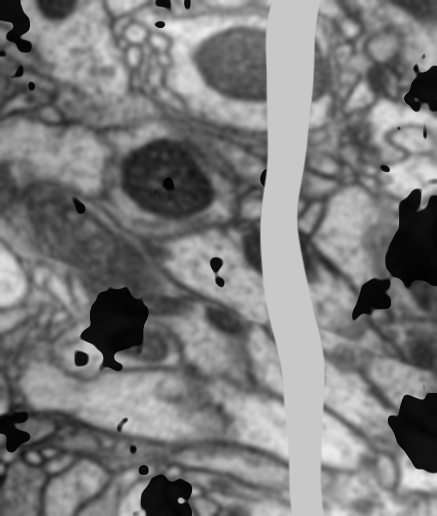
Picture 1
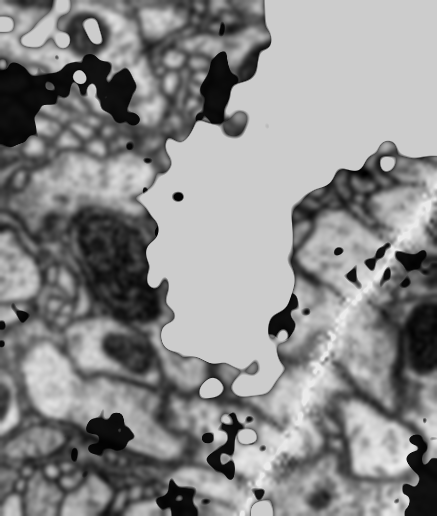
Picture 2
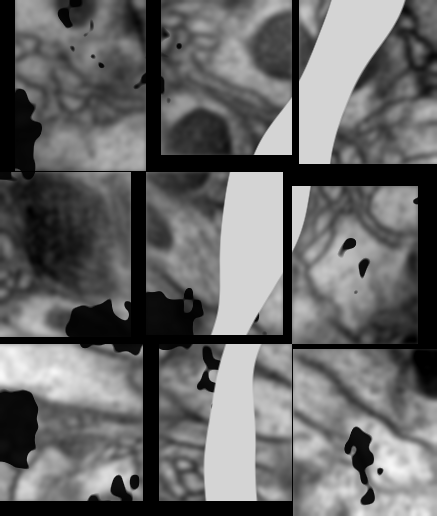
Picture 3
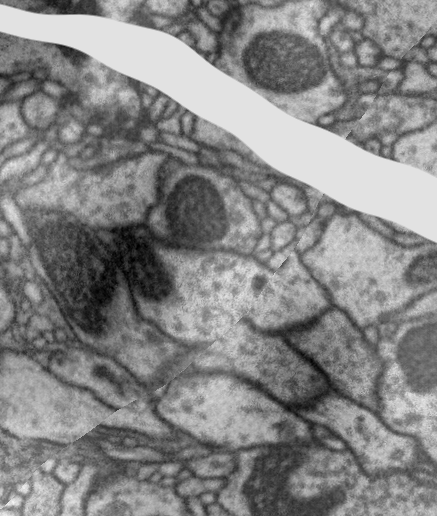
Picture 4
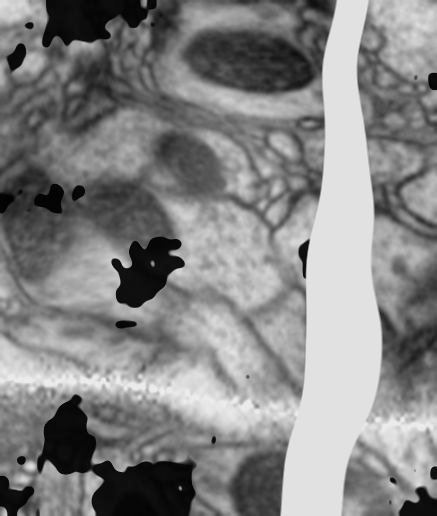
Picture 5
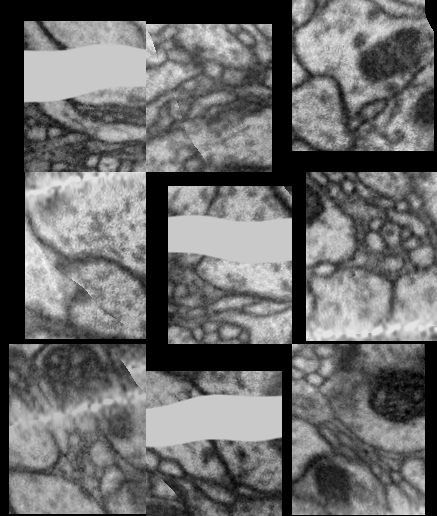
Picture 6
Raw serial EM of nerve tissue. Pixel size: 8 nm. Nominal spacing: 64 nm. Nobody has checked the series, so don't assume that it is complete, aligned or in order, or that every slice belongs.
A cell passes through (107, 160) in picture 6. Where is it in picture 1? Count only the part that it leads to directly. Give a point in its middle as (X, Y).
(61, 463)

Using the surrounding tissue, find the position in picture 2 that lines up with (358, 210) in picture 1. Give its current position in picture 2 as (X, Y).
(343, 232)

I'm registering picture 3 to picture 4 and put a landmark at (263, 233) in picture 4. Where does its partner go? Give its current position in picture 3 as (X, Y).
(310, 222)

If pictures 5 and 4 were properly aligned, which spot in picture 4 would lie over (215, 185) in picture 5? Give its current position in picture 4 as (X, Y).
(215, 234)

